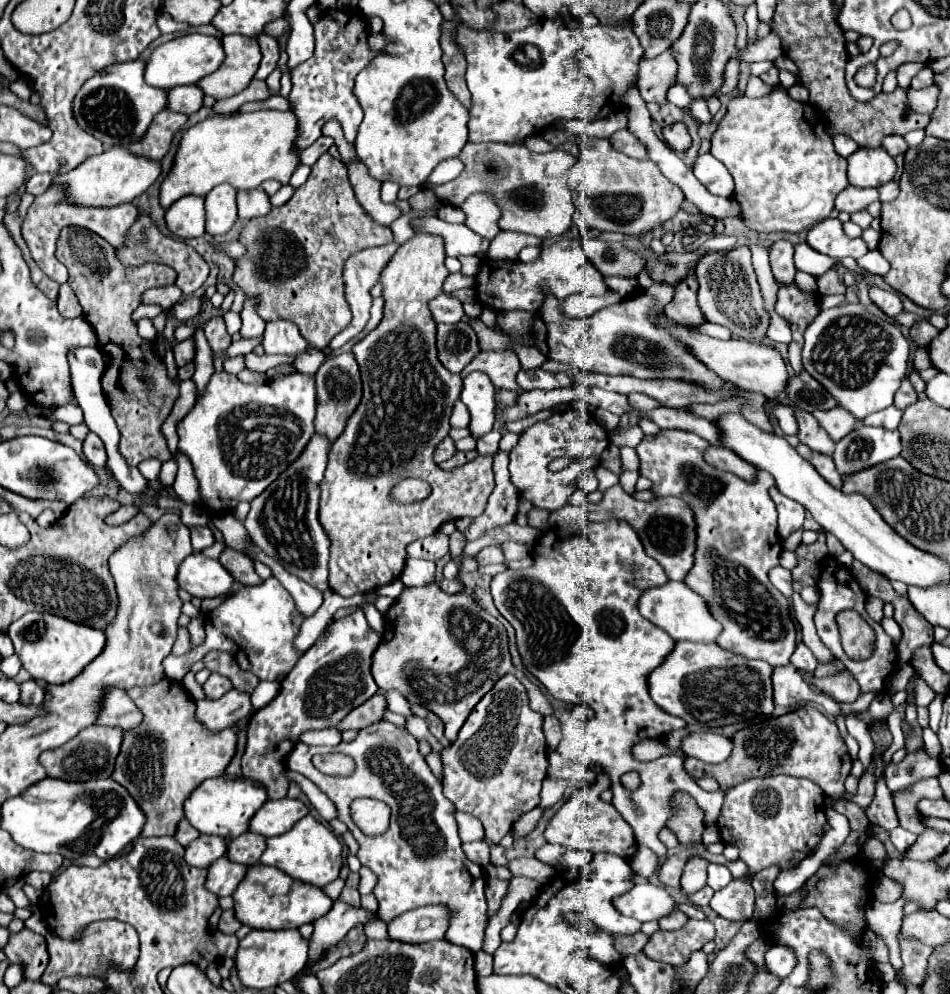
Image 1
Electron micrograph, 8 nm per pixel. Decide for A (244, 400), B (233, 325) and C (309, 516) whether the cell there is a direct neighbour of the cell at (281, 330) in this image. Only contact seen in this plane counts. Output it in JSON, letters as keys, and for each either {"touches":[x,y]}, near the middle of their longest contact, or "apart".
{"A":"apart","B":"apart","C":"apart"}

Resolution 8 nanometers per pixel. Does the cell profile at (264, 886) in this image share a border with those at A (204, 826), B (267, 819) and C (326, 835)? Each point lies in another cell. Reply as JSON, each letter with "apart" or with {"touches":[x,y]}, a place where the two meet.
{"A":"apart","B":"apart","C":{"touches":[291,875]}}

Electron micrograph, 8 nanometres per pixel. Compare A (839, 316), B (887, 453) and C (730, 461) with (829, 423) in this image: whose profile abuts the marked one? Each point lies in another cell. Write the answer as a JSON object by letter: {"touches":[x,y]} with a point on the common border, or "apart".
{"A":{"touches":[849,412]},"B":{"touches":[847,433]},"C":"apart"}

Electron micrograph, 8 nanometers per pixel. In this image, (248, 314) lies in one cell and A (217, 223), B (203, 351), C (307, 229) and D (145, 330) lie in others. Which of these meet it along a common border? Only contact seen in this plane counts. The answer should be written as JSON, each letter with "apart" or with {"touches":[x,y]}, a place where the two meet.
{"A":"apart","B":"apart","C":{"touches":[256,308]},"D":"apart"}

